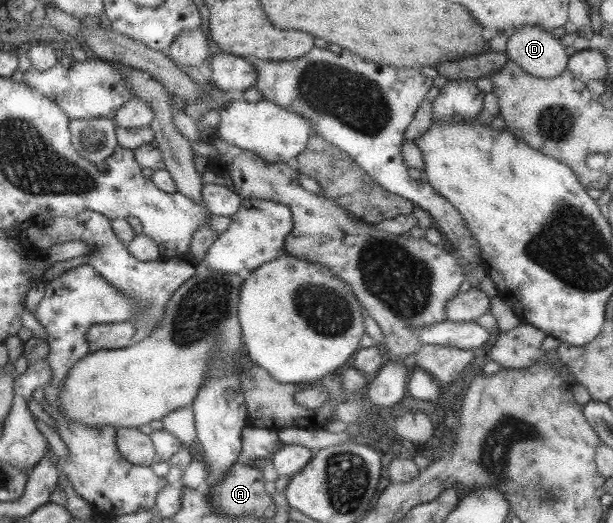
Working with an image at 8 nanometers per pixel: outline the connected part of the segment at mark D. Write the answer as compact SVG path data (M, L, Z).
M525 25L508 33L506 56L536 78L556 78L566 70L564 47L547 29Z

